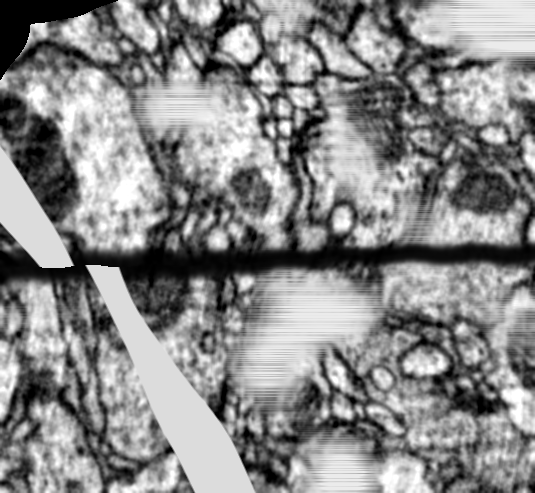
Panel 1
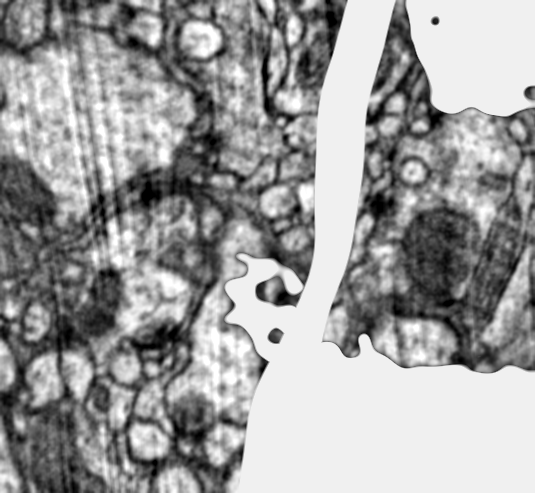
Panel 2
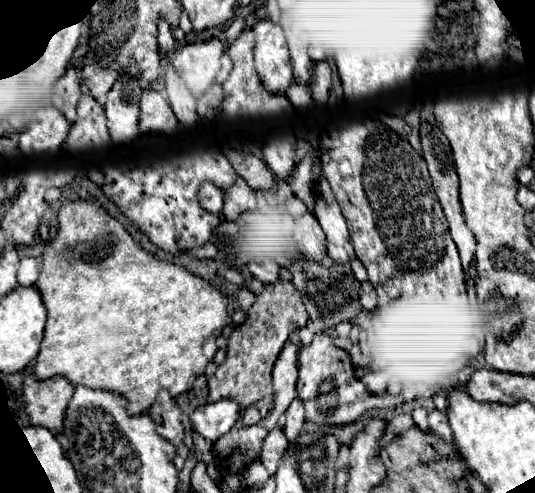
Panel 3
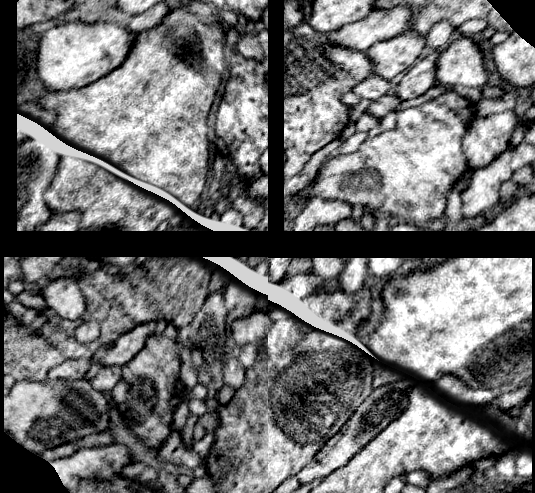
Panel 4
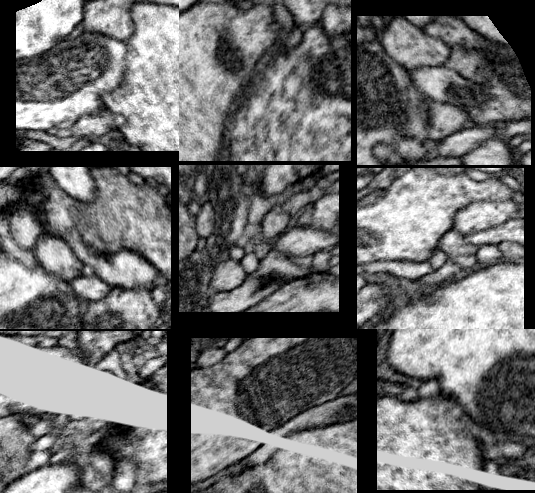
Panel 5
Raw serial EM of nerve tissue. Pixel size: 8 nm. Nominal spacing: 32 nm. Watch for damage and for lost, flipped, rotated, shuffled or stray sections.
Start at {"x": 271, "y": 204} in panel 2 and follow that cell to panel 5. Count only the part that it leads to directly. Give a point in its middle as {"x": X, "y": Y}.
{"x": 227, "y": 277}

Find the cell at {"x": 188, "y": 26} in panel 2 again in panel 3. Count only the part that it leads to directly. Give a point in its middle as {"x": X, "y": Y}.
{"x": 216, "y": 420}

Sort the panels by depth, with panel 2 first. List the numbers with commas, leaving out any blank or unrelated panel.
2, 1, 4, 3, 5

